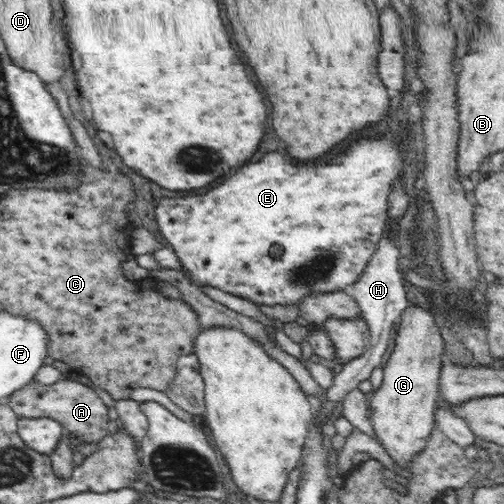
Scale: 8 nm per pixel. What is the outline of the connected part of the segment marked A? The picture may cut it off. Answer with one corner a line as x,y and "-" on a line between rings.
63,378
54,384
44,385
33,379
10,396
8,405
18,418
53,418
63,426
64,430
81,438
83,442
96,444
110,435
108,429
110,418
106,404
98,398
96,393
78,381

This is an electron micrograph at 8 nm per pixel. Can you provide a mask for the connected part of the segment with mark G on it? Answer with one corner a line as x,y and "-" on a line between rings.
409,303
399,319
394,348
383,368
383,381
373,391
369,402
369,420
373,434
378,432
382,444
402,466
424,448
436,424
435,404
440,400
440,362
446,340
438,326
434,311

